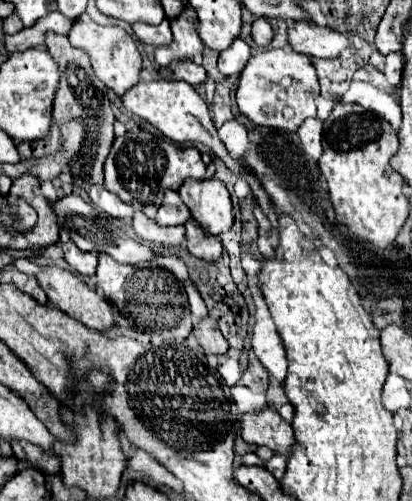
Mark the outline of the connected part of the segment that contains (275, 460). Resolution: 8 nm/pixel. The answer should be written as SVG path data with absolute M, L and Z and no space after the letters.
M271 457L269 461L267 461L267 465L265 465L265 469L275 477L275 479L281 479L283 477L283 473L285 473L285 465L287 465L287 461L283 459L283 457Z

